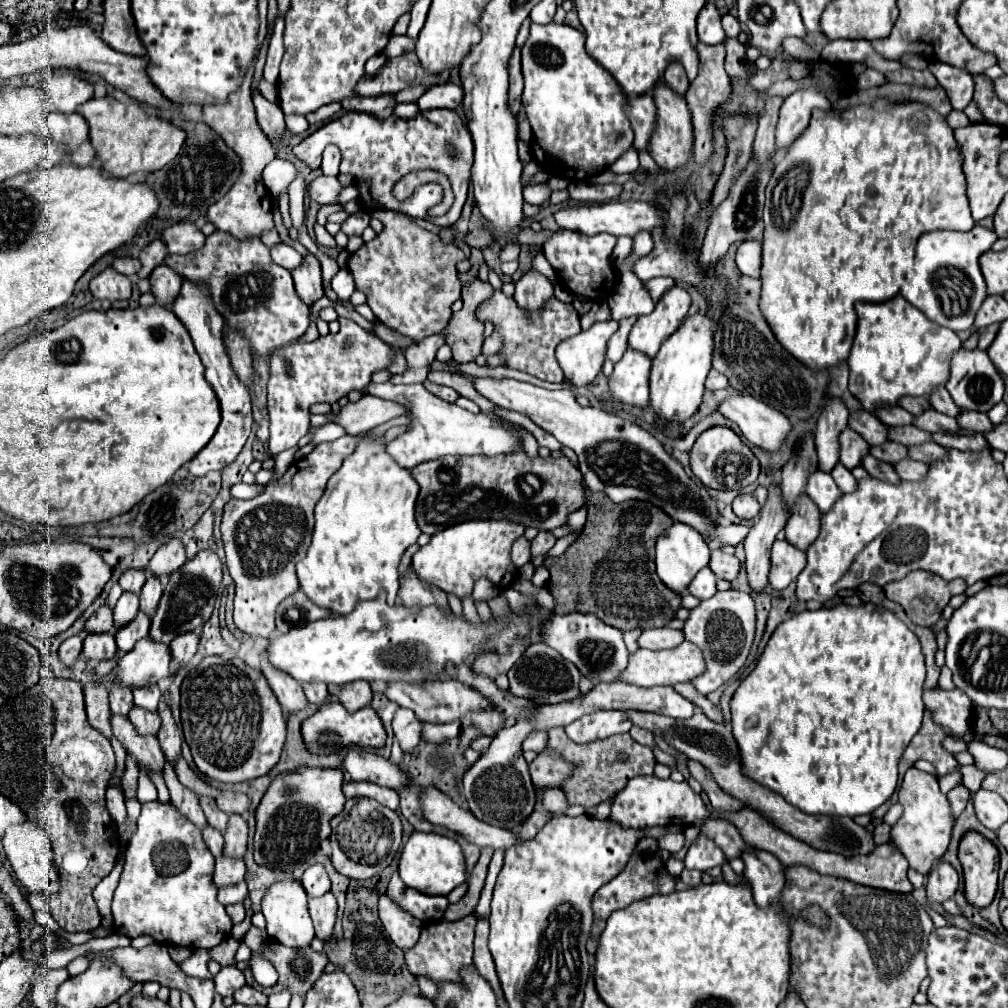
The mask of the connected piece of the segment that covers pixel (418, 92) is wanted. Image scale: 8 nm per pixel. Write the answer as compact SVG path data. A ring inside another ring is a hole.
M410 86L410 88L404 88L402 92L394 94L394 100L396 102L416 102L424 92L426 92L426 88L422 88L422 86Z

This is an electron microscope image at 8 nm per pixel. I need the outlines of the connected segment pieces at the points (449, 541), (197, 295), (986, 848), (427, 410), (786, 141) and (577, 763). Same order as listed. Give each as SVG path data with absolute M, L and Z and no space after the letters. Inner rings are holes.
M470 520L470 522L460 522L456 526L446 528L444 532L438 532L436 536L430 538L430 542L426 546L422 546L414 556L412 556L412 568L416 572L416 576L422 582L428 582L440 590L444 590L446 594L454 594L458 598L466 598L472 594L474 582L480 578L488 578L490 582L494 582L496 588L508 588L514 582L514 568L510 562L510 546L516 538L522 536L522 528L520 524L508 524L508 520Z
M184 280L180 296L174 300L172 310L180 318L180 322L186 326L186 330L190 332L196 352L200 354L202 364L206 366L206 380L214 388L214 392L220 400L220 408L222 408L222 422L220 422L214 438L202 448L200 454L196 454L188 462L188 470L192 476L204 476L212 470L222 470L224 466L234 462L236 456L240 454L246 438L250 436L250 428L254 422L252 396L248 392L248 386L238 378L238 374L234 372L232 364L230 364L230 358L224 348L224 338L222 338L224 320L218 312L212 312L212 304L208 304L208 292L204 292L204 288L200 288L200 284L188 284L188 280Z
M964 832L958 850L964 868L964 894L970 904L984 908L994 900L998 888L998 848L980 832Z
M368 384L368 394L374 394L384 400L398 402L406 408L406 414L410 416L410 426L406 434L400 434L392 442L386 444L386 452L402 466L402 468L414 468L420 462L440 458L444 454L458 454L458 456L472 456L472 454L508 454L516 450L516 446L522 442L518 432L510 432L502 428L500 422L490 420L486 414L470 414L468 410L450 404L432 392L424 388L424 384Z
M812 88L798 90L788 96L780 108L780 118L776 124L776 152L786 154L790 144L808 128L812 110L830 110L830 100Z
M556 726L548 730L548 744L544 750L552 750L566 762L574 764L574 772L560 782L560 790L566 794L570 806L584 806L586 810L598 806L600 802L610 800L620 788L624 788L624 784L630 778L654 774L654 766L656 766L656 758L652 750L648 746L638 744L630 734L616 734L606 740L598 740L582 746L572 742L562 726ZM620 756L626 756L626 760L620 760Z

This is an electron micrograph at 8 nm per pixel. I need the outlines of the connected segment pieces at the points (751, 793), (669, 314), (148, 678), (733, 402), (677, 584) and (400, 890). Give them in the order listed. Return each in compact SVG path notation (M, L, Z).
M698 708L696 716L688 718L688 720L676 720L676 718L668 718L656 712L640 712L640 710L626 710L628 718L632 720L634 726L640 726L644 730L650 730L652 734L658 734L666 740L666 744L670 744L672 748L676 748L678 752L684 752L688 758L704 764L714 780L718 782L718 786L728 792L730 796L746 802L748 806L754 806L758 812L766 814L780 830L784 830L786 834L810 844L816 850L828 850L828 852L838 852L844 856L858 856L858 854L870 854L876 848L874 836L870 830L866 830L864 826L858 826L854 820L848 818L840 818L840 820L832 820L830 816L812 816L812 814L804 814L798 808L792 808L792 804L788 804L782 796L776 796L774 792L766 790L764 786L748 780L742 770L740 770L740 754L734 742L732 732L724 726L724 724L716 724L712 720L708 720L702 710Z
M674 286L656 304L652 314L640 316L636 320L628 336L628 348L638 350L648 358L654 358L662 342L678 330L678 326L688 314L688 308L690 308L688 292Z
M144 638L132 652L118 660L112 674L112 682L132 690L156 684L158 680L170 676L170 650L164 648L164 644L152 644L152 640Z
M738 394L726 398L718 410L740 426L750 444L766 452L780 452L784 440L792 432L790 420L780 410L752 396Z
M676 522L656 542L656 572L658 572L658 578L678 594L682 594L690 586L694 576L704 566L708 566L708 562L710 562L710 548L704 544L702 534L696 532L694 528L688 528L686 524Z
M394 872L394 876L390 878L386 896L404 912L412 914L414 918L422 920L422 922L436 922L444 916L444 910L448 906L446 896L424 896L422 892L416 892L412 888L408 888L398 872Z

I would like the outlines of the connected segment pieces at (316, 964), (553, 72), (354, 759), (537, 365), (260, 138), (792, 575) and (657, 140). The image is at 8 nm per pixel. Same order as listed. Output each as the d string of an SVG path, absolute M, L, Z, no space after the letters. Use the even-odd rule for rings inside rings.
M268 940L264 948L264 956L274 964L276 972L280 974L276 986L272 988L263 988L254 982L248 961L236 963L237 968L245 976L246 984L264 994L288 990L290 994L304 996L312 988L312 984L318 980L318 976L324 972L324 966L328 964L328 958L324 952L318 954L310 948L306 948L304 952L292 952L290 948L284 948L274 940Z
M532 22L530 38L522 48L522 104L532 126L532 156L550 176L570 182L604 172L632 148L634 140L626 116L628 96L586 52L584 40L584 34L568 24ZM618 134L622 136L618 138Z
M350 748L342 760L344 770L350 774L352 780L370 780L376 782L380 786L386 788L404 788L408 784L408 776L396 768L394 764L390 764L386 758L358 750L358 748Z
M494 292L494 296L490 300L482 302L476 308L476 316L478 316L478 320L490 320L490 322L494 322L494 326L500 326L502 338L504 338L504 348L500 350L500 354L506 356L506 366L518 368L518 370L528 372L546 382L562 382L564 380L562 378L564 374L554 358L554 348L562 340L576 336L582 330L580 316L572 304L564 304L558 298L552 298L540 312L524 314L516 306L514 298L506 298L502 292Z
M254 64L246 70L244 82L240 88L228 96L224 104L206 104L204 106L204 116L202 120L212 126L220 136L226 140L226 144L242 158L242 176L240 180L230 188L230 192L220 198L212 208L208 208L206 220L216 226L216 230L228 232L236 240L252 240L252 238L262 238L264 232L274 230L274 218L272 218L272 194L266 190L262 182L262 170L266 168L268 162L272 162L274 150L268 140L268 136L262 132L256 114L254 114L254 104L250 98L250 86L254 78Z
M774 542L772 556L770 556L770 574L768 584L772 590L784 590L790 582L798 578L798 574L806 566L806 554L796 550L792 544Z
M662 80L654 88L654 100L656 100L658 112L656 112L656 130L650 140L650 156L662 170L672 172L672 170L684 166L692 154L694 126L690 120L690 110L688 110L686 100L682 96L676 96L676 92L672 92L670 88L664 88Z

